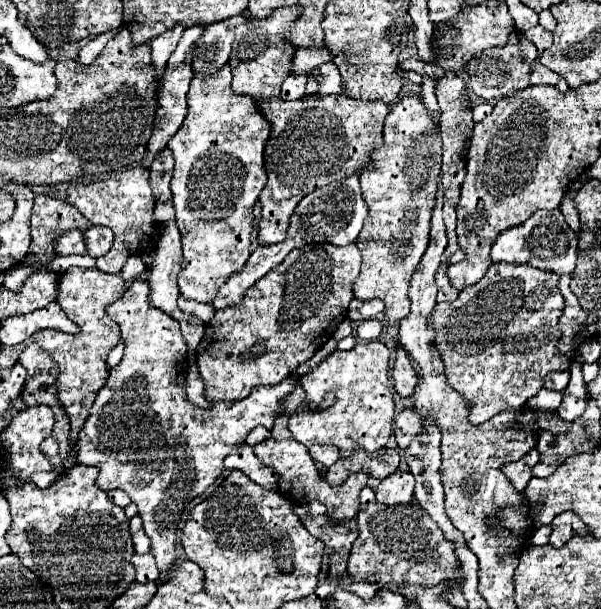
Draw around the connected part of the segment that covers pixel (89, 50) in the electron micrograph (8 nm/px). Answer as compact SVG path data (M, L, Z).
M108 30L106 34L100 34L100 36L94 36L92 40L88 40L82 48L80 48L80 54L78 54L78 60L82 64L90 64L96 60L96 56L102 52L102 48L106 46L106 42L110 38L114 38L118 34L118 30Z

